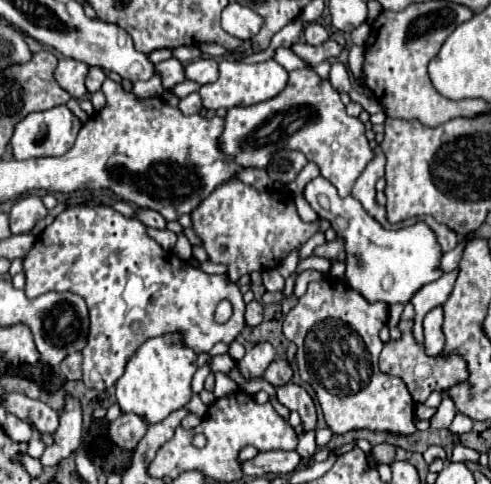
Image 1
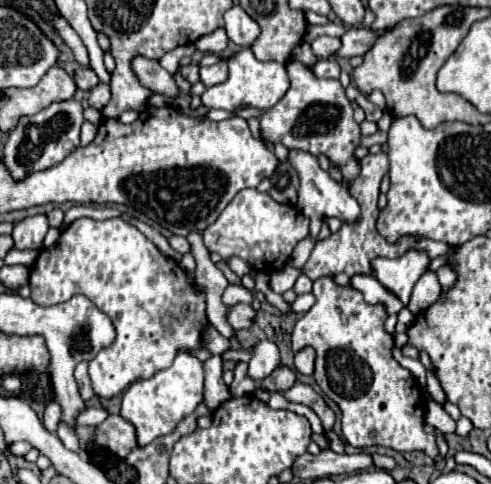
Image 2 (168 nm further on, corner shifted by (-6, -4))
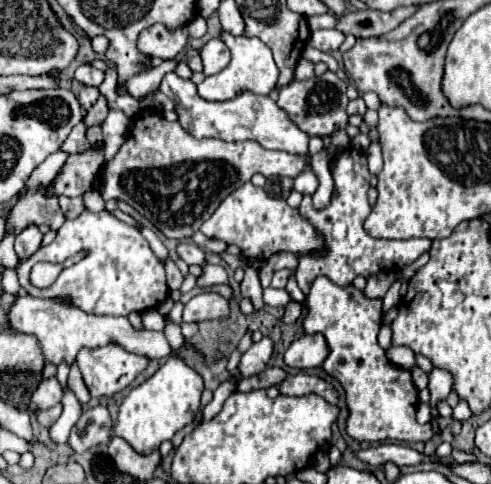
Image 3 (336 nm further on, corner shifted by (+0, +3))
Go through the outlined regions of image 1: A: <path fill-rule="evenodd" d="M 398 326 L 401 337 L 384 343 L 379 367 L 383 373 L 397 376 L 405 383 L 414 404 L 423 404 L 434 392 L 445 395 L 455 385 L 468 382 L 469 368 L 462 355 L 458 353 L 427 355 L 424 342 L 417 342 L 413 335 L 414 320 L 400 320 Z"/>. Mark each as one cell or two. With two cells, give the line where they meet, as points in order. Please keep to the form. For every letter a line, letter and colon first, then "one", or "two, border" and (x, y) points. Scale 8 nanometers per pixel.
A: one

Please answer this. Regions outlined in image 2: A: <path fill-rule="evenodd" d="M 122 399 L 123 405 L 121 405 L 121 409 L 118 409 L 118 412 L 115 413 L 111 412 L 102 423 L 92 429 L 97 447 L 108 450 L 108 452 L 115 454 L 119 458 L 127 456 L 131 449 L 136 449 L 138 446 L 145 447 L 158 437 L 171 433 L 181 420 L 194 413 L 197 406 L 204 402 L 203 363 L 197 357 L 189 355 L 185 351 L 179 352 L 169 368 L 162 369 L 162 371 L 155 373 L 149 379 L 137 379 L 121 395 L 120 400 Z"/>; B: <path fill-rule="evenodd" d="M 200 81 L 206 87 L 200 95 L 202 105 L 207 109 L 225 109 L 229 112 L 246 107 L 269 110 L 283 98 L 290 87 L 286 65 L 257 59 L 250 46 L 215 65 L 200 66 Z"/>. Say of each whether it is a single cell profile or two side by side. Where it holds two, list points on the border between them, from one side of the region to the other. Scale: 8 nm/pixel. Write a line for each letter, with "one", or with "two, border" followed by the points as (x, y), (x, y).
A: two, border (118, 411), (134, 428), (137, 446)
B: two, border (227, 59), (227, 77), (222, 82), (206, 88)

